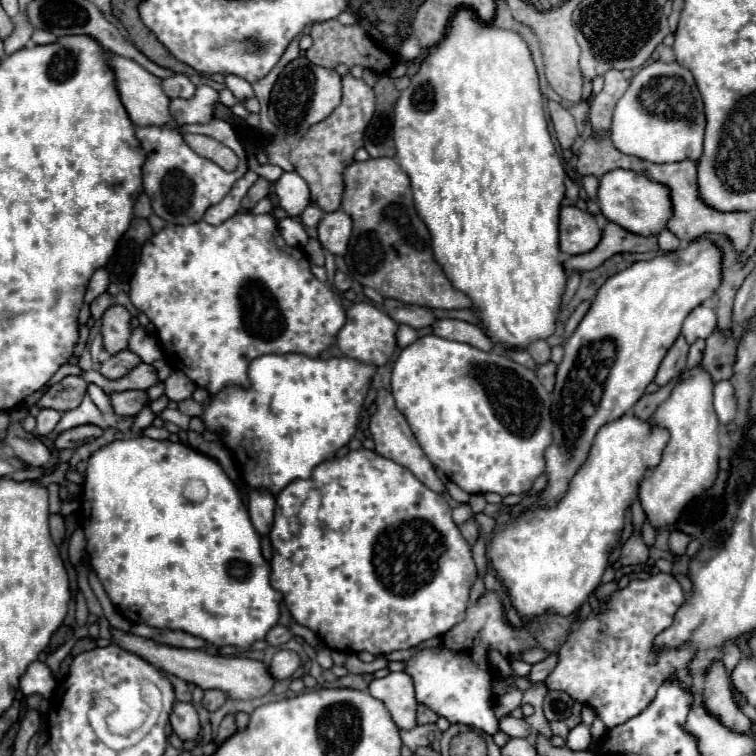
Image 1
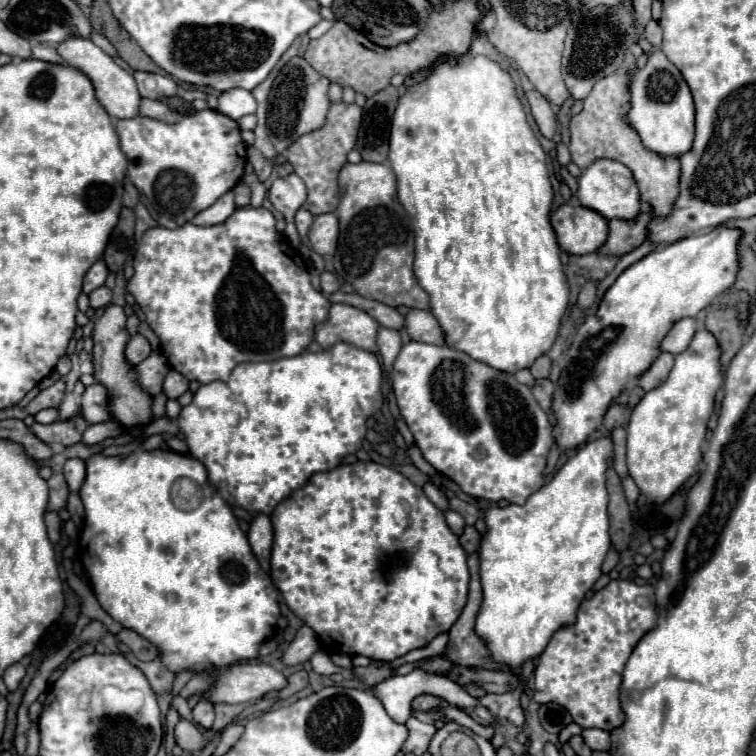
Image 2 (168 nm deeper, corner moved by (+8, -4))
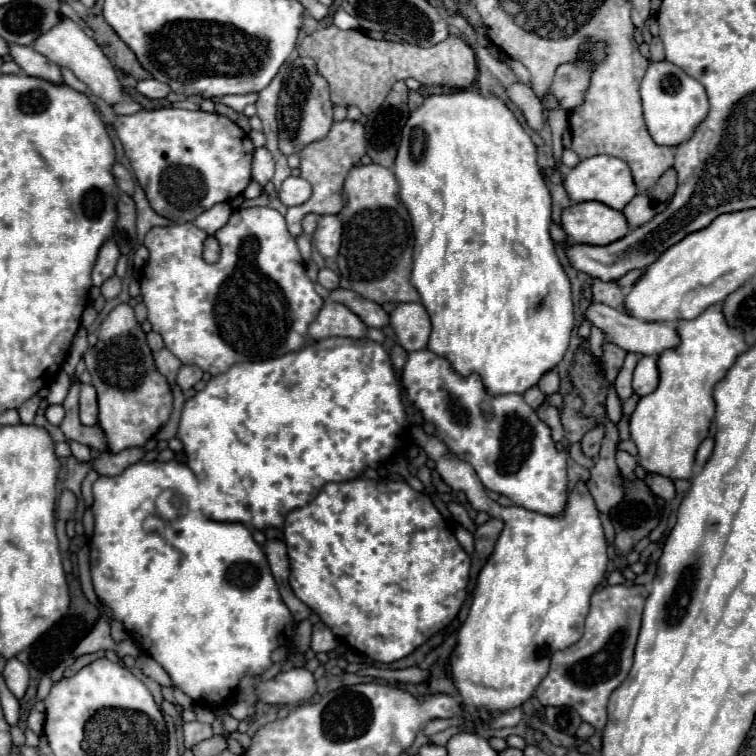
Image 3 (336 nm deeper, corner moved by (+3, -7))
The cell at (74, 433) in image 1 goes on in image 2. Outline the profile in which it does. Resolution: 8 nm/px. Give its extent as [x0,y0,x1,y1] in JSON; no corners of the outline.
[30,415,88,447]

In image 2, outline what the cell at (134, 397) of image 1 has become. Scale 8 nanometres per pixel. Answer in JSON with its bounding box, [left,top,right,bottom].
[82,383,112,423]

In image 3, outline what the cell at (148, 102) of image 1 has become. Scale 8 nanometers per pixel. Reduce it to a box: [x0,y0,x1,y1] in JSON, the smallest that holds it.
[33,16,123,104]

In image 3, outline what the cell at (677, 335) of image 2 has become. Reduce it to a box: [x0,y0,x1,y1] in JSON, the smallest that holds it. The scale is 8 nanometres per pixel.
[585,302,679,354]

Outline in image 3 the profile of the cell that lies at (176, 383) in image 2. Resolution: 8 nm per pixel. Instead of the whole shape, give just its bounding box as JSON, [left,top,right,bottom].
[177,366,203,390]

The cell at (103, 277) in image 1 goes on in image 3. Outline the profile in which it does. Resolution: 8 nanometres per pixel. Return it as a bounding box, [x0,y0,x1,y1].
[93,240,119,286]

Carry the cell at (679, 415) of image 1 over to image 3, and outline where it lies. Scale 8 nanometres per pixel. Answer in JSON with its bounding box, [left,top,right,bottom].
[631,306,749,478]

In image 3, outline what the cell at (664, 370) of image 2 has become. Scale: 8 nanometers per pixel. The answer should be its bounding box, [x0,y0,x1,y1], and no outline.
[633,356,659,396]

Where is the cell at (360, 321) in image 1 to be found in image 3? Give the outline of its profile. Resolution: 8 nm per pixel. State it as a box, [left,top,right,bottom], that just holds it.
[307,302,367,340]

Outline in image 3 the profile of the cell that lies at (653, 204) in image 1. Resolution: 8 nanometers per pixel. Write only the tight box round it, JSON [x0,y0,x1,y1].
[563,156,637,210]

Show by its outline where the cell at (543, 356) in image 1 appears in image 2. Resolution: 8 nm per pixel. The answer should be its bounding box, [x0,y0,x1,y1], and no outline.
[530,355,550,379]

